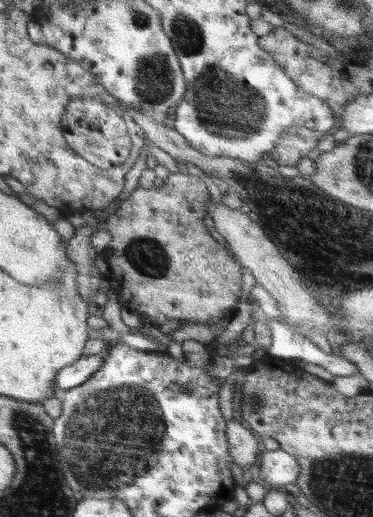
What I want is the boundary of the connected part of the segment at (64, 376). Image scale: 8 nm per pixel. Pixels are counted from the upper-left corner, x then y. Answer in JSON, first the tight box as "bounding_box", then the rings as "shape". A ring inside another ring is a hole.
{"bounding_box":[55,343,113,395],"shape":[[[113,343],[103,348],[101,353],[90,356],[83,355],[75,363],[61,369],[55,377],[55,392],[62,395],[65,390],[85,383],[91,377],[91,374],[103,365],[111,347],[113,347]]]}

